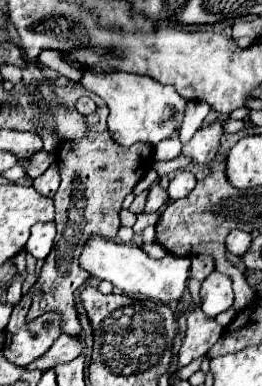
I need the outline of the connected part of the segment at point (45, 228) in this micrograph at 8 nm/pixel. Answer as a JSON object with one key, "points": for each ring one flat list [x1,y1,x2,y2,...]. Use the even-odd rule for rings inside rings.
{"points":[[35,223,31,227,31,237,25,245,25,251,35,259,45,259,53,247,55,239,55,223]]}

